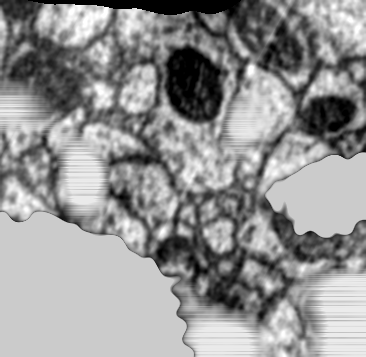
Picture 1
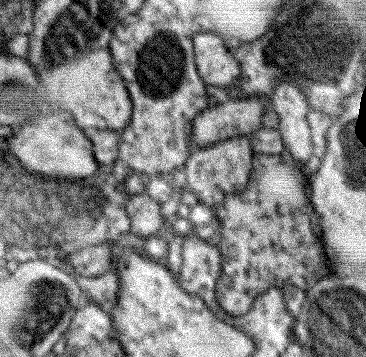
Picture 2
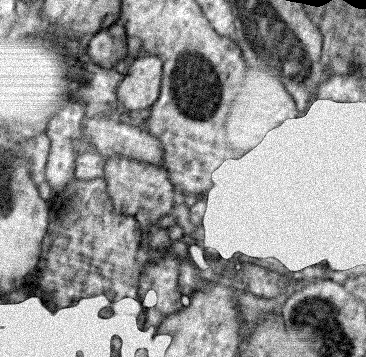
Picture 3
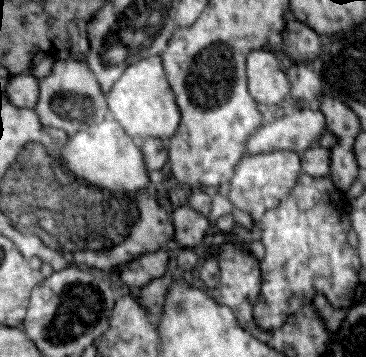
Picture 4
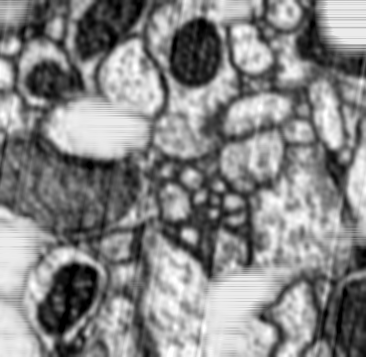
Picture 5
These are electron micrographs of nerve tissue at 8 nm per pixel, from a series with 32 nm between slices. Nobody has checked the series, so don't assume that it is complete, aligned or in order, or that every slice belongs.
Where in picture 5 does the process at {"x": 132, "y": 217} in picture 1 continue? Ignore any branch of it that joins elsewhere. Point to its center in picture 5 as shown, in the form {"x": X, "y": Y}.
{"x": 297, "y": 232}

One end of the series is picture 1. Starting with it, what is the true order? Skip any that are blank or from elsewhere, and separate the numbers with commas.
1, 4, 3, 2, 5

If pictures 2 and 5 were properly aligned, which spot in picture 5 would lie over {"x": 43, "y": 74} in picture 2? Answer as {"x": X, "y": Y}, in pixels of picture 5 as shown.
{"x": 78, "y": 58}

